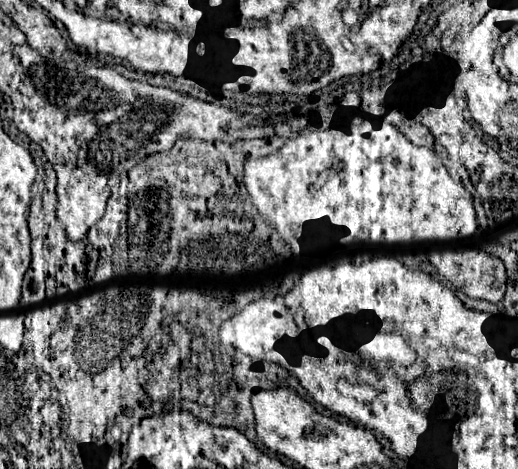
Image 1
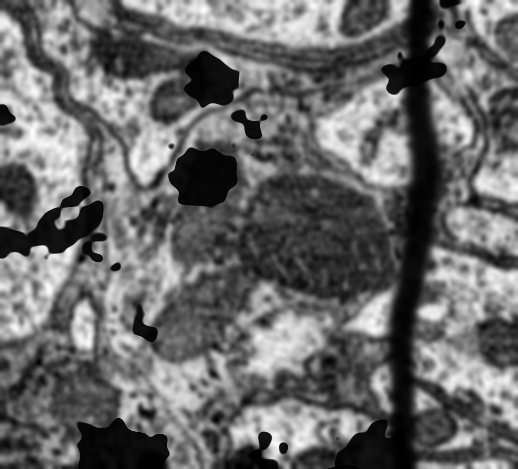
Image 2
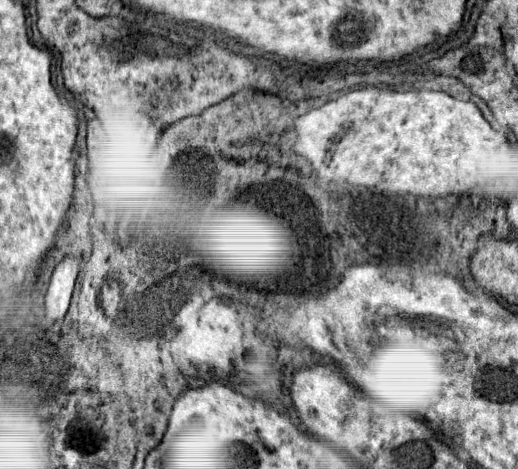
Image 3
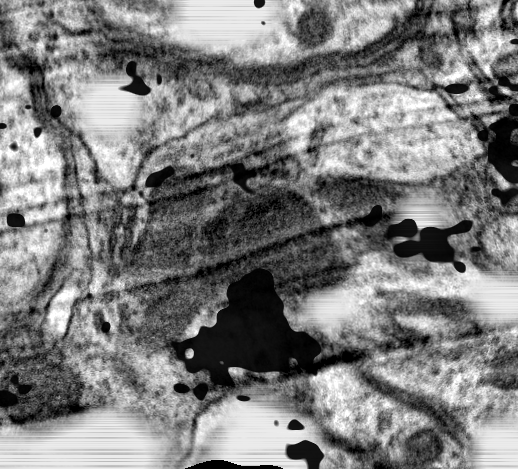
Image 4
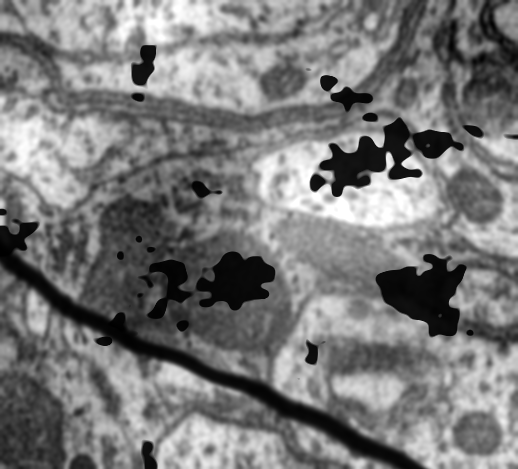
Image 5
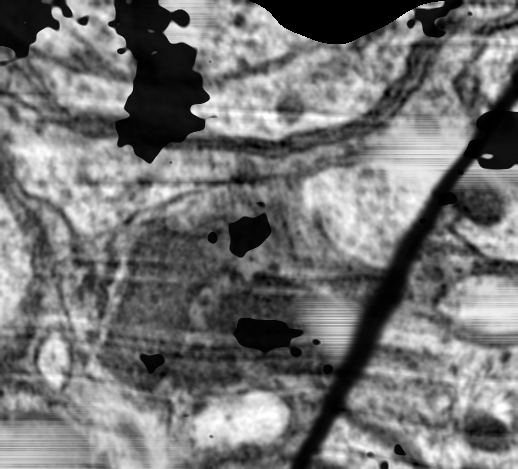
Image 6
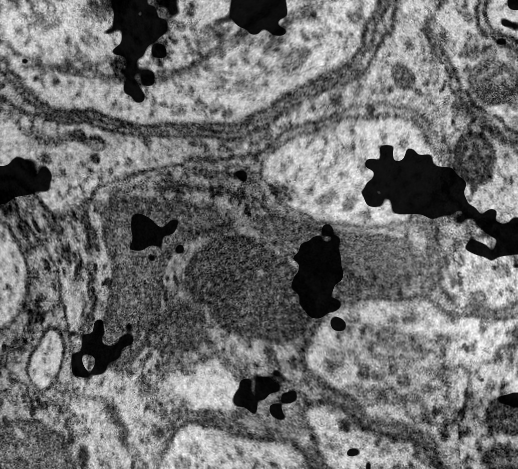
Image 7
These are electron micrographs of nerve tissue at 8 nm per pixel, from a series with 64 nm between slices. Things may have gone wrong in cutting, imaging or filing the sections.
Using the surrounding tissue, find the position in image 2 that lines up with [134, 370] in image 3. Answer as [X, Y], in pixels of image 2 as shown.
[186, 385]

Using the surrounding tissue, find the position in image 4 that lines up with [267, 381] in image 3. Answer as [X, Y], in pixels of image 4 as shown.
[282, 387]

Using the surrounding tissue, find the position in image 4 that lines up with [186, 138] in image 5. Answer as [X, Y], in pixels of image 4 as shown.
[231, 100]

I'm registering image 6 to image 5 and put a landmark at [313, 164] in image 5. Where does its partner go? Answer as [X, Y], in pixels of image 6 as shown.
[349, 196]

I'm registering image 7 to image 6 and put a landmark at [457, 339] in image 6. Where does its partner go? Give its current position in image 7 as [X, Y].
[464, 317]

